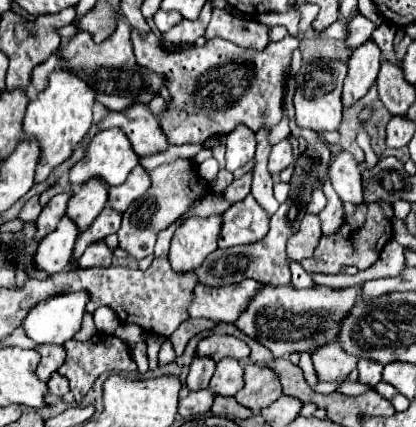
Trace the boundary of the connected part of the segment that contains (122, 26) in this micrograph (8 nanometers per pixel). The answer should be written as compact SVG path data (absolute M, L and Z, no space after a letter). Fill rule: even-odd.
M119 18L115 22L113 34L97 44L89 32L79 32L75 38L71 38L65 46L59 48L61 56L67 60L67 68L77 70L89 86L93 86L97 94L97 102L105 104L109 110L127 110L131 104L149 104L153 96L159 94L159 90L165 86L165 78L139 66L135 60L133 46L129 42L129 30L131 26Z

